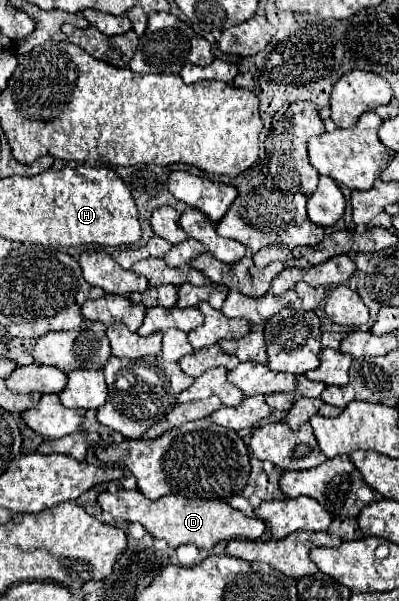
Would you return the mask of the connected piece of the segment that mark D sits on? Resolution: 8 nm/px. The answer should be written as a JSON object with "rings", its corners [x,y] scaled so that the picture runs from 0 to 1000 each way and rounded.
{"rings":[[[298,812],[283,822],[253,819],[243,825],[243,835],[258,845],[258,852],[278,855],[278,862],[348,869],[383,895],[414,899],[429,912],[449,912],[459,905],[489,905],[504,915],[529,915],[554,899],[564,902],[589,895],[644,899],[664,882],[664,872],[649,862],[619,862],[609,852],[549,832],[479,832],[479,829],[424,822],[383,835],[383,832],[368,832],[348,815]]]}

